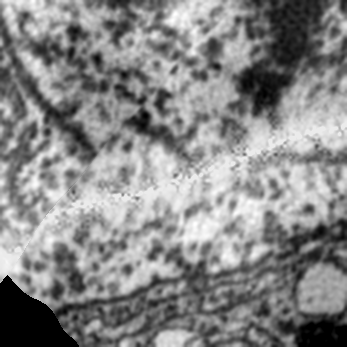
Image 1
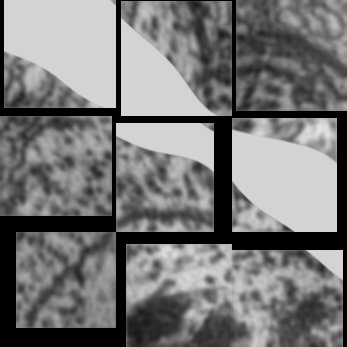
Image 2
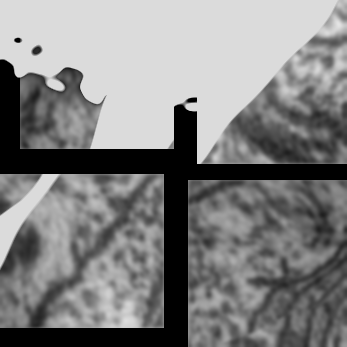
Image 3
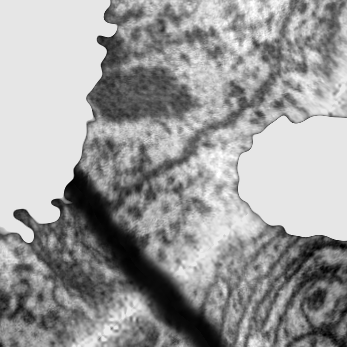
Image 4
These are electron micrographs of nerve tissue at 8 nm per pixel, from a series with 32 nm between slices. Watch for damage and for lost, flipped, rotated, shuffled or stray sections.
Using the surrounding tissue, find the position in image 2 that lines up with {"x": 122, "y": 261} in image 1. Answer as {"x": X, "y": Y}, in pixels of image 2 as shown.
{"x": 163, "y": 29}

